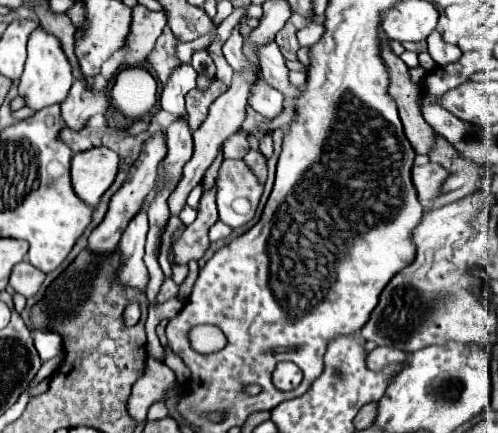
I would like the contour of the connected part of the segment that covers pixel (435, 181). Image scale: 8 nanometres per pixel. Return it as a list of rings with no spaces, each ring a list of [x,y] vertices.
[[[428,163],[424,167],[414,165],[412,167],[412,183],[416,187],[418,199],[422,203],[436,199],[446,177],[448,177],[448,171],[444,171],[444,167],[436,165],[436,163]]]

